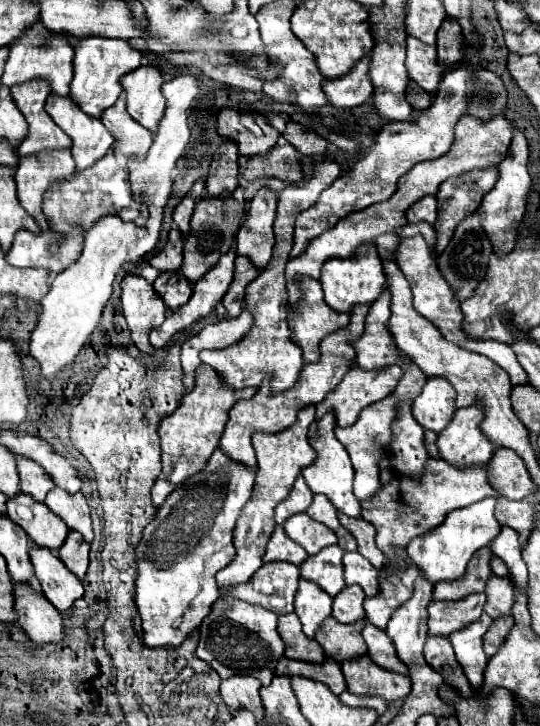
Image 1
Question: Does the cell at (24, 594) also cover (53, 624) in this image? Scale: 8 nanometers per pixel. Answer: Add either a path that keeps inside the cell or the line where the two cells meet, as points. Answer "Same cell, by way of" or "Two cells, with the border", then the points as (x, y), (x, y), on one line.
Same cell, by way of (36, 615)

